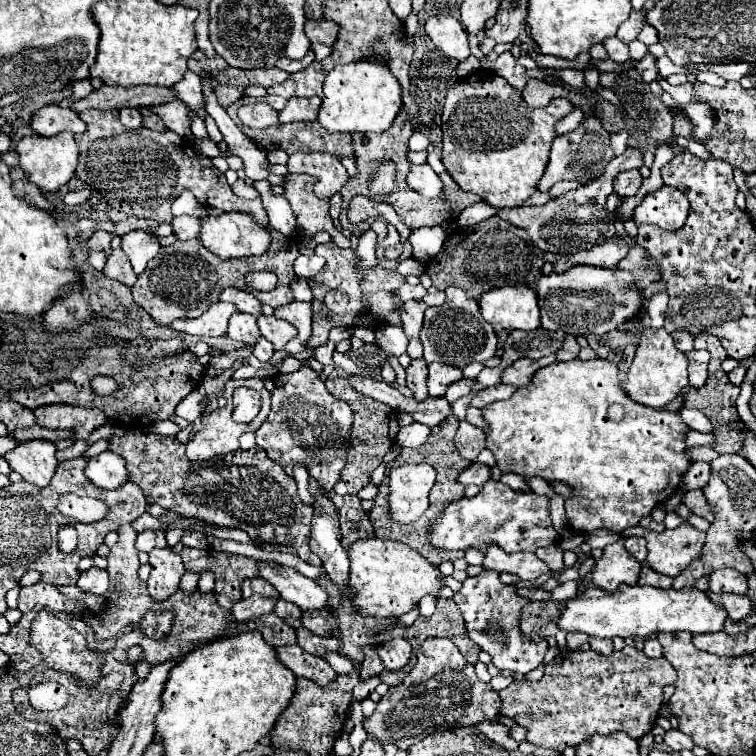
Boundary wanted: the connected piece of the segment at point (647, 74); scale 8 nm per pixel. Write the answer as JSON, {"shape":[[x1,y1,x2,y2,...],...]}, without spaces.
{"shape":[[647,54,647,56,645,56,641,62,637,62,637,72,641,74,641,78,643,78,645,82,653,82,653,80,657,78,657,74,659,74,655,56]]}

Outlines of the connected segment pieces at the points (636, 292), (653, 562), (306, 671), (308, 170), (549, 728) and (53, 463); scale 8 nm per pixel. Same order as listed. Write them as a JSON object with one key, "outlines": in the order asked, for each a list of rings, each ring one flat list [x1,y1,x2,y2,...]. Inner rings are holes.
{"outlines":[[[573,266,563,274,541,276,537,282,539,306,541,306,541,326,547,330,561,330,571,336,587,334,607,334,617,330,621,324,633,320,643,304,643,288,639,288,631,274,619,268,591,268]],[[683,522,675,530,663,530,661,534,641,526,627,528,620,534,629,537,632,530,635,536,647,538,647,564,665,576,681,574,681,570,685,570,687,564,699,556,705,540,705,532,695,530,689,522]],[[297,644,277,648,277,656,297,676,309,678,319,686,327,686,327,684,335,682,335,678,337,678,337,672,331,668,331,664,327,660,303,652]],[[327,152,291,154,287,168,291,174,309,174,315,178,313,190,319,198,331,198,349,180,347,170,337,156]],[[625,646,621,652,613,652,611,656,601,656,593,650,561,650,545,666,545,674,541,680,513,682,499,694,503,700,503,714,527,728,527,742,563,752,567,746,577,746,593,734,611,734,623,730,635,740,641,738,653,728,663,704,663,688,667,684,675,684,675,678,677,672,667,662,667,658,649,658,635,646]],[[29,440,7,452,5,460,9,462,11,470,23,476,25,482,31,482,35,486,49,486,59,464,55,452,55,444,47,440]]]}

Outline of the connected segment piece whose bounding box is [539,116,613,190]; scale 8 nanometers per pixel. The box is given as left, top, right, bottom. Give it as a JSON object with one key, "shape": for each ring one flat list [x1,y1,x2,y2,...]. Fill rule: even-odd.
{"shape":[[587,116,579,124,579,128,575,128,573,132,561,134,557,136,557,140,553,140,551,158,543,174,543,180,539,182,539,190,549,190,559,180,581,180,583,184,587,184,591,178,595,180,601,176,603,168,611,158,613,158,613,152,609,146,609,132,603,128,599,116]]}

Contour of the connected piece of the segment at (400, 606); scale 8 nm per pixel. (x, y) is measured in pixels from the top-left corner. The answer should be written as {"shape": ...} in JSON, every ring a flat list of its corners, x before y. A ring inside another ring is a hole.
{"shape":[[361,538,351,544,351,588,355,590,355,598,351,604,363,616,377,618,401,618,403,614,417,608,423,596,439,596,439,590,445,586,439,578,441,570,423,558,417,550,409,548,403,542,389,538]]}

